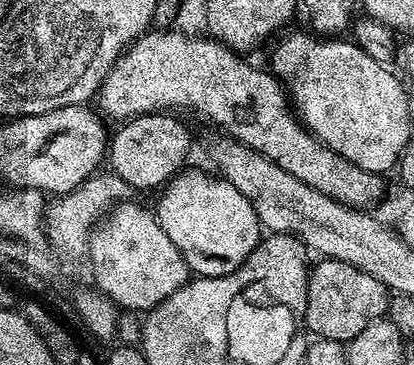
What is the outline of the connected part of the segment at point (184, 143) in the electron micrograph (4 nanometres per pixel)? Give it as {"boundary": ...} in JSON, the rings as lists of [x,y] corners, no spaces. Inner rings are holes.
{"boundary":[[[155,112],[123,121],[108,142],[108,166],[110,162],[112,173],[135,191],[165,187],[187,165],[186,153],[190,150],[190,130],[178,118],[181,117],[170,112]]]}

